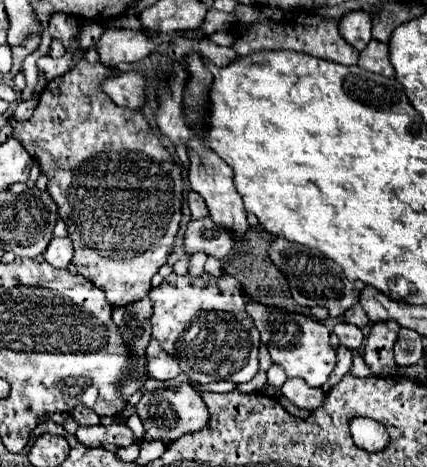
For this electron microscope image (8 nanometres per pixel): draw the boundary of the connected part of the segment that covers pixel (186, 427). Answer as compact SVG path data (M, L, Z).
M187 382L179 384L173 390L171 388L159 388L153 392L145 392L135 408L137 408L141 422L145 424L145 430L147 430L145 438L147 440L163 440L165 444L177 440L183 434L201 430L209 420L209 410L203 404L199 392Z

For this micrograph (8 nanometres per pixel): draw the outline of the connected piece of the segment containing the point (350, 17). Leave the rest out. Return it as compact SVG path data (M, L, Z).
M347 12L339 24L341 36L355 48L363 50L371 40L371 18L367 12Z

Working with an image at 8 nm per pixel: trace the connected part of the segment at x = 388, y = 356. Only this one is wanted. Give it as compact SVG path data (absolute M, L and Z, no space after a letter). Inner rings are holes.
M395 320L375 322L371 326L367 344L365 344L365 364L375 376L395 376L397 362L393 356L393 344L399 334L399 324Z

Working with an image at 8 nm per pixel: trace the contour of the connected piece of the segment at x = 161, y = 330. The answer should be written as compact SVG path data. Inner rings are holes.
M169 274L159 286L151 288L153 338L161 348L179 360L183 372L197 386L211 382L249 382L257 370L259 330L245 312L239 280L223 274L209 282L195 276Z

